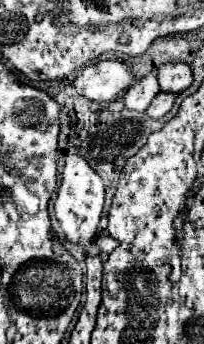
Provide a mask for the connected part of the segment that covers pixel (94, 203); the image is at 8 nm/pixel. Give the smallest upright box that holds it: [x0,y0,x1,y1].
[55,153,103,255]

